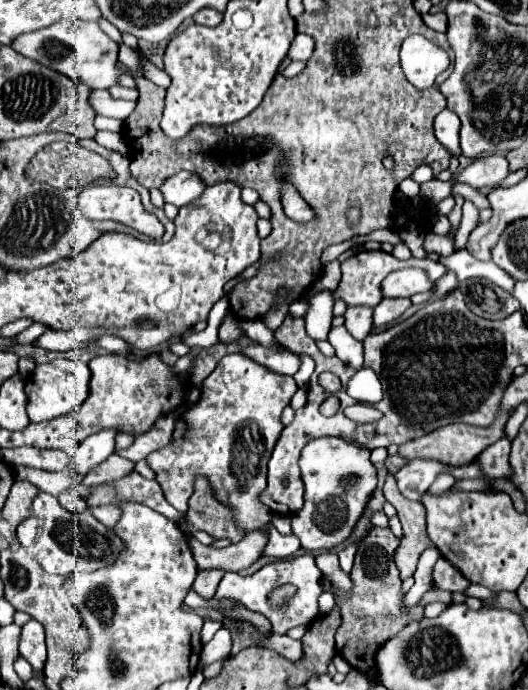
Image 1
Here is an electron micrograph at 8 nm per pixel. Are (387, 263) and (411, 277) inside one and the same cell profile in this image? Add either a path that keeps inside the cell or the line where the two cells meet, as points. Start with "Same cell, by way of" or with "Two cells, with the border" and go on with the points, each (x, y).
Two cells, with the border (383, 298), (382, 282), (388, 274), (396, 270), (416, 267), (426, 271), (429, 279), (435, 282)

